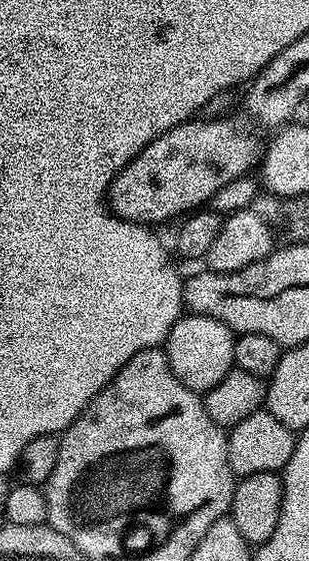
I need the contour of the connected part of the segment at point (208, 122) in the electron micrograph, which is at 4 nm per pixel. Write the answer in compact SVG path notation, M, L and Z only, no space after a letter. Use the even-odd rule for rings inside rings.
M194 117L187 123L180 123L175 125L175 129L167 129L167 133L163 133L159 137L155 137L155 141L151 141L138 153L128 165L121 171L119 171L115 178L111 181L109 186L109 194L107 196L107 202L110 211L113 214L120 217L120 219L126 219L132 223L143 223L146 225L154 225L153 223L165 223L168 219L174 219L174 221L180 220L182 217L204 208L206 204L213 200L215 193L219 193L219 189L223 189L223 185L227 185L227 181L235 181L239 177L249 175L250 172L258 166L259 160L263 155L263 139L260 139L255 132L249 131L249 127L245 123L240 123L237 119L201 119L205 117Z

